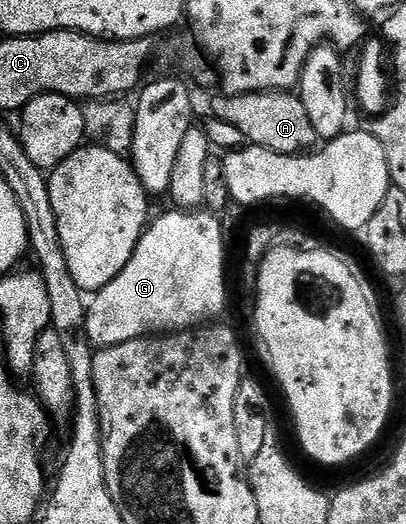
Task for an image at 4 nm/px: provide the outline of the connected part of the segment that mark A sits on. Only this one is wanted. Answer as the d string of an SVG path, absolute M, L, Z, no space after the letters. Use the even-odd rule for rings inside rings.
M292 92L235 93L220 96L213 101L212 116L218 117L223 123L231 123L231 127L236 127L249 145L258 145L268 151L301 155L318 144L317 132L315 127L311 127L311 119L303 108L300 96Z

